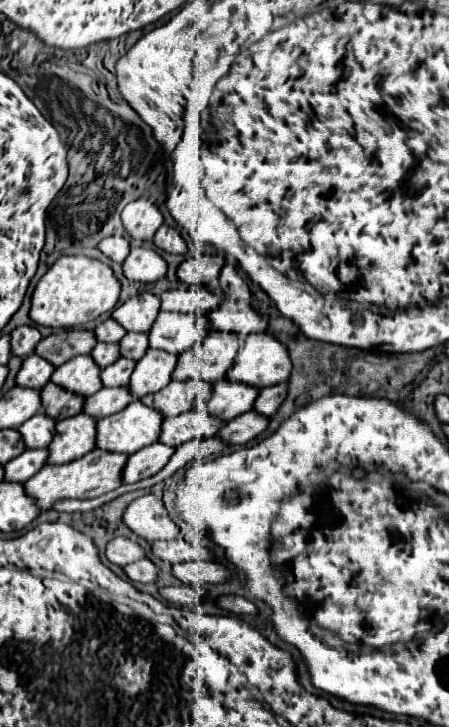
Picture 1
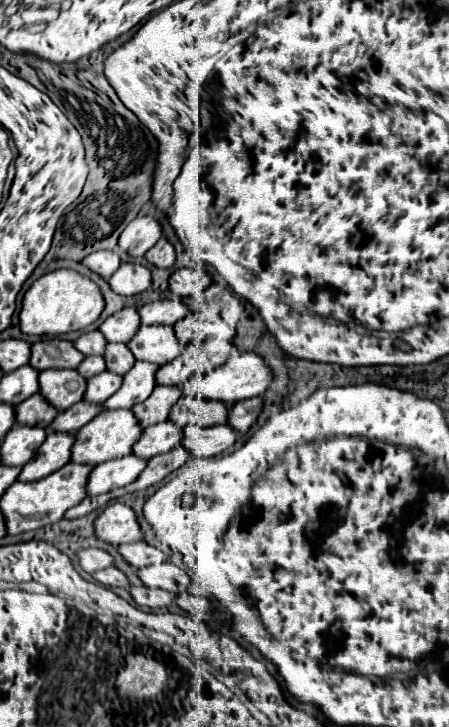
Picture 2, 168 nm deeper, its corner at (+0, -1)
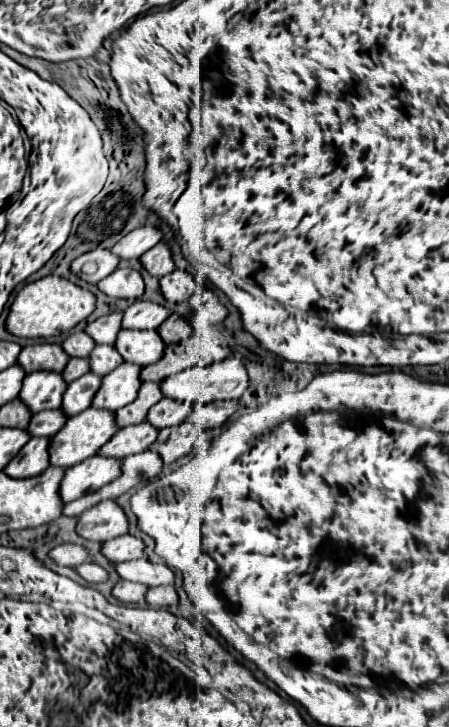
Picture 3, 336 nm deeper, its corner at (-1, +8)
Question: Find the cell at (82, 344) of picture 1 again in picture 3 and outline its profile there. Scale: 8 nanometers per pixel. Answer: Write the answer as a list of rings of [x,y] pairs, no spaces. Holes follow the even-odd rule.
[[[36,343],[26,345],[18,355],[18,365],[26,373],[34,371],[56,371],[60,373],[68,363],[68,355],[62,351],[60,345],[54,343]]]

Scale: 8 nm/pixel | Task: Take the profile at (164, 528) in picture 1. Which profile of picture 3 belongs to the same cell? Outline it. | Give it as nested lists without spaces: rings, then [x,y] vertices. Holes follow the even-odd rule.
[[[100,501],[78,517],[78,535],[96,543],[106,543],[128,533],[128,519],[116,501]]]

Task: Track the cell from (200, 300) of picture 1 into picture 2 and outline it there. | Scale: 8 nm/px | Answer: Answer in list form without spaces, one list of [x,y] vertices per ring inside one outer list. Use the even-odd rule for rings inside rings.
[[[171,298],[141,306],[139,314],[141,314],[141,324],[151,326],[151,324],[175,324],[183,318],[187,310],[189,310],[187,304],[183,304],[179,298]]]

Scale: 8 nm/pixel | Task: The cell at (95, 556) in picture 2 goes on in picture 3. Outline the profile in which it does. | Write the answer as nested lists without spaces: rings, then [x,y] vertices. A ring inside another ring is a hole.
[[[72,543],[58,545],[48,555],[50,555],[50,559],[54,563],[64,565],[64,567],[78,567],[80,563],[88,561],[88,551],[84,547],[80,547],[80,545],[72,545]]]

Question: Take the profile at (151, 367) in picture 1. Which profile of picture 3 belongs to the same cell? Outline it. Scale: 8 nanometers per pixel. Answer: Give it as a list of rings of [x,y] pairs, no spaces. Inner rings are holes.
[[[122,363],[112,373],[102,377],[100,389],[96,391],[90,407],[118,411],[120,407],[132,403],[138,395],[138,387],[140,387],[140,369],[142,367],[138,367],[138,365]]]

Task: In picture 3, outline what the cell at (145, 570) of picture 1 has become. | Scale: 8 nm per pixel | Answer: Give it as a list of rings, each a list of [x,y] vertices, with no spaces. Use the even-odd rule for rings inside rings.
[[[82,563],[80,567],[76,567],[76,571],[82,575],[82,579],[86,579],[88,583],[102,583],[108,581],[108,573],[106,569],[102,569],[96,563]]]

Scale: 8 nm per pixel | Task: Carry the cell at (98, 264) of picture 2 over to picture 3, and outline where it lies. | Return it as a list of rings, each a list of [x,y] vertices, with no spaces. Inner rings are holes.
[[[98,247],[98,249],[88,251],[88,253],[80,255],[78,259],[74,259],[74,261],[72,261],[72,265],[70,265],[72,273],[74,273],[74,275],[78,275],[78,273],[80,273],[80,267],[82,267],[84,263],[88,263],[88,261],[92,261],[92,263],[96,263],[96,265],[98,265],[96,273],[94,273],[94,275],[90,275],[90,277],[86,277],[86,281],[88,281],[88,283],[94,283],[94,285],[96,285],[98,281],[102,281],[104,277],[108,277],[108,275],[118,267],[118,261],[120,261],[120,259],[118,259],[112,251]]]

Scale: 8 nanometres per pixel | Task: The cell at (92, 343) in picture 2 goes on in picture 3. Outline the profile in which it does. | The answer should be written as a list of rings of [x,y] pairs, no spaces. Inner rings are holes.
[[[78,331],[62,343],[62,349],[66,351],[68,357],[88,357],[90,351],[94,349],[94,341],[84,331]]]

